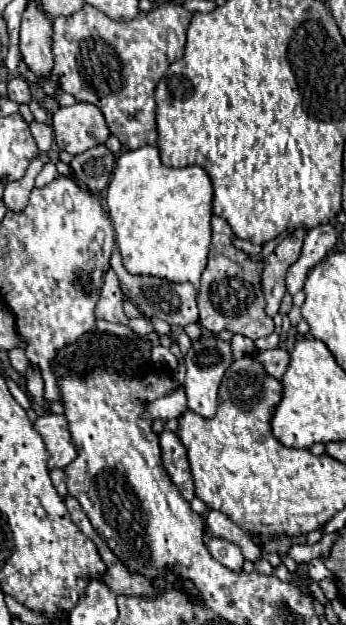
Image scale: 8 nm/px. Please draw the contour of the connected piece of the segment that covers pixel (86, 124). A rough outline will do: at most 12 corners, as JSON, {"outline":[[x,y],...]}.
{"outline":[[91,103],[53,115],[59,149],[75,157],[103,145],[111,131]]}

